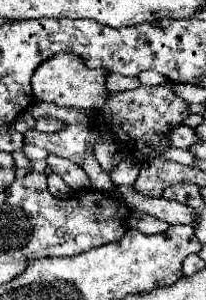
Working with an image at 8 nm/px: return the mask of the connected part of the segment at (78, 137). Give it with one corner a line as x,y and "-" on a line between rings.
165,82
159,86
139,86
135,90
115,92
109,94
103,108
99,108
87,126
65,126
59,132
43,134
37,130
25,132
25,144
33,144
45,148
53,156
67,158
79,166
83,166
87,148
95,150
95,146
103,140
107,144
117,144
125,156
135,160
155,160
161,158
161,152
171,148
169,134
173,128
181,126
183,120
189,116
189,102
173,92
173,82

